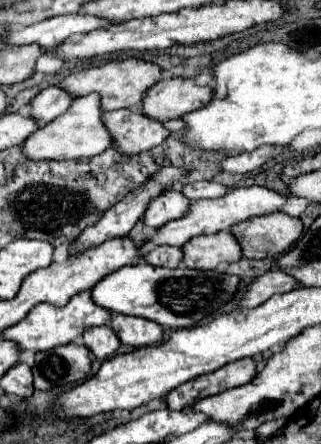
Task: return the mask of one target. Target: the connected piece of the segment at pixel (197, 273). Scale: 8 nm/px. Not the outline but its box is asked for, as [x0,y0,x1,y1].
[92,264,240,328]

